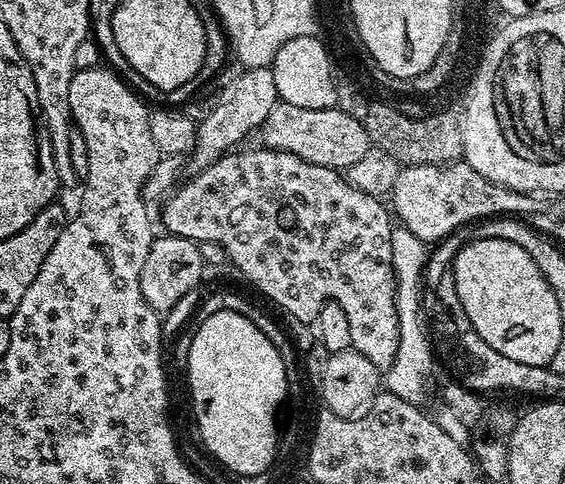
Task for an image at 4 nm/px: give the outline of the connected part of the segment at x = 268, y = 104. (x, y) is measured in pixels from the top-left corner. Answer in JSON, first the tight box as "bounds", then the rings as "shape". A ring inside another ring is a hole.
{"bounds":[187,68,279,174],"shape":[[[242,68],[240,72],[241,74],[226,87],[225,94],[214,103],[213,110],[205,118],[200,118],[197,127],[197,143],[187,157],[187,169],[188,172],[190,169],[190,174],[202,173],[226,153],[236,150],[242,144],[240,141],[248,133],[256,134],[260,130],[267,115],[271,115],[271,111],[279,103],[272,68]]]}

